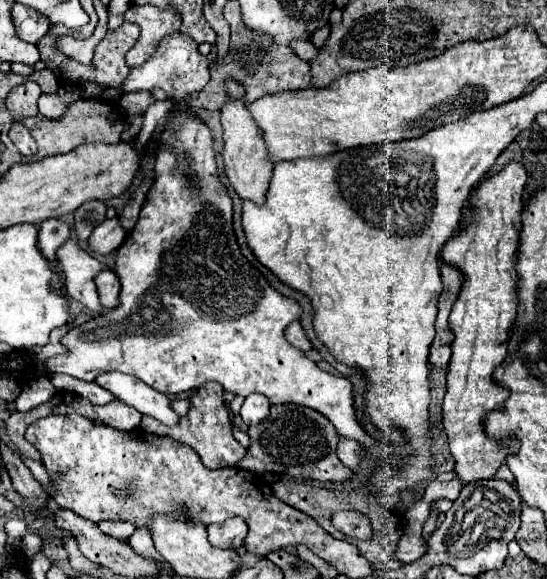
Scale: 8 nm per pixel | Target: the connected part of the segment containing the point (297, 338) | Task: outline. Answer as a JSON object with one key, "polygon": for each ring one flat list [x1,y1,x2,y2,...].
{"polygon":[[292,322,286,328,286,338,288,338,288,342,292,342,296,348,300,348,304,352,312,350,312,342,308,340,308,336,306,336,306,332,304,332,304,328,302,328,300,322]]}

